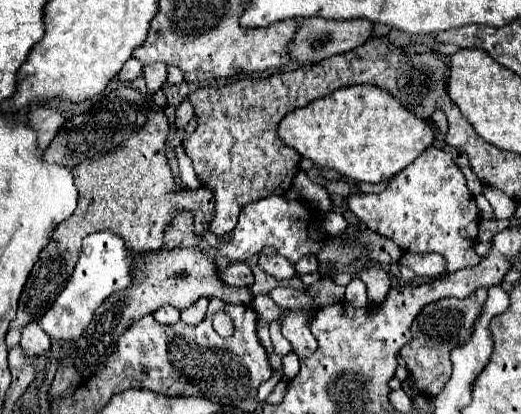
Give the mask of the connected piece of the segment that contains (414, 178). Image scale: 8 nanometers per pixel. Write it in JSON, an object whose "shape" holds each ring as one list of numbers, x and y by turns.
{"shape":[[429,146,429,150,425,150,411,166,389,178,387,188,381,194,351,194,347,202,349,210,365,222,369,230,391,238,403,252,443,254,447,272,481,262,473,252,479,224,475,198,471,194,469,200,463,172,457,168,451,154,441,148]]}

